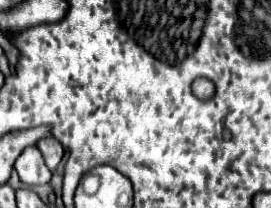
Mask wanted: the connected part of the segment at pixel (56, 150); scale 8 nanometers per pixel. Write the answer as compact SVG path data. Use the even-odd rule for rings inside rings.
M42 138L42 140L38 140L38 142L36 142L36 146L38 146L38 150L42 152L46 166L48 166L50 170L54 170L54 168L60 164L62 156L64 156L62 146L60 146L60 144L56 144L56 142L54 142L54 138Z

